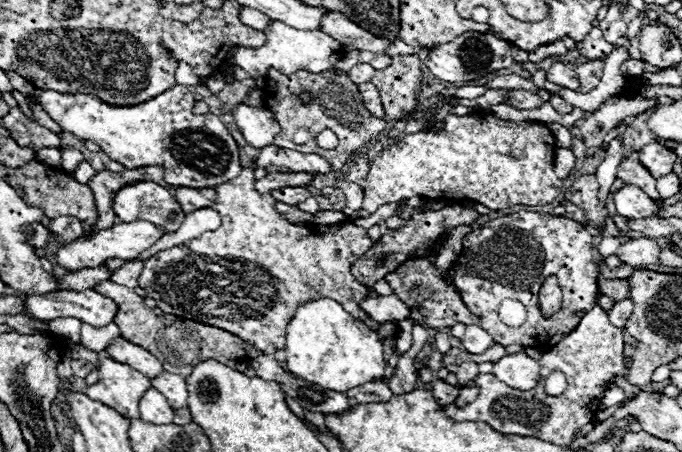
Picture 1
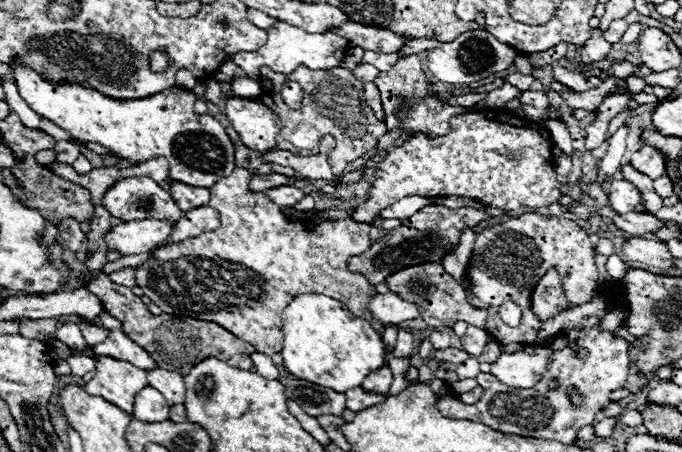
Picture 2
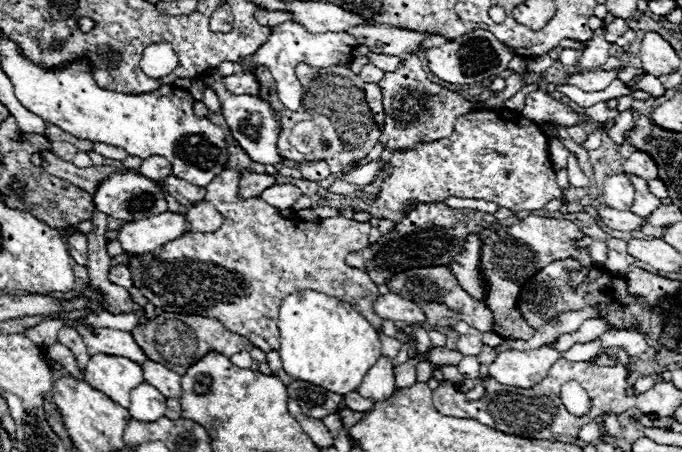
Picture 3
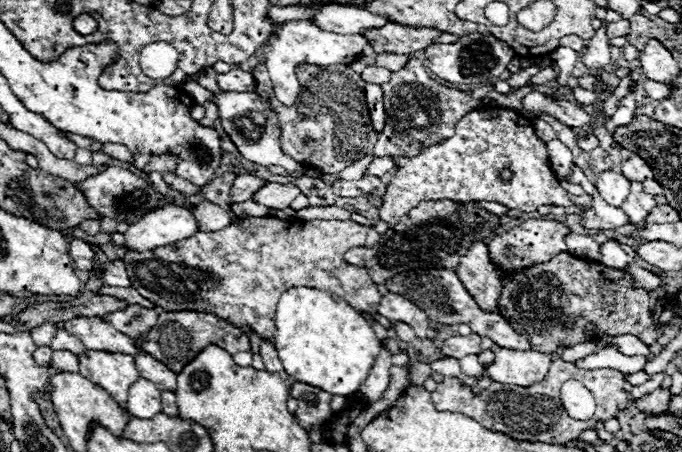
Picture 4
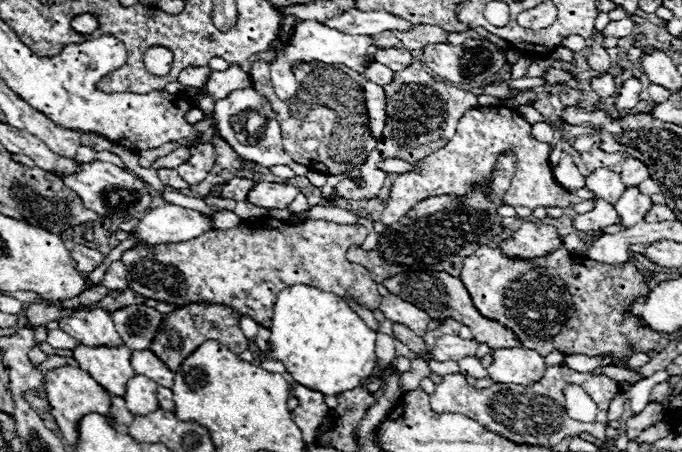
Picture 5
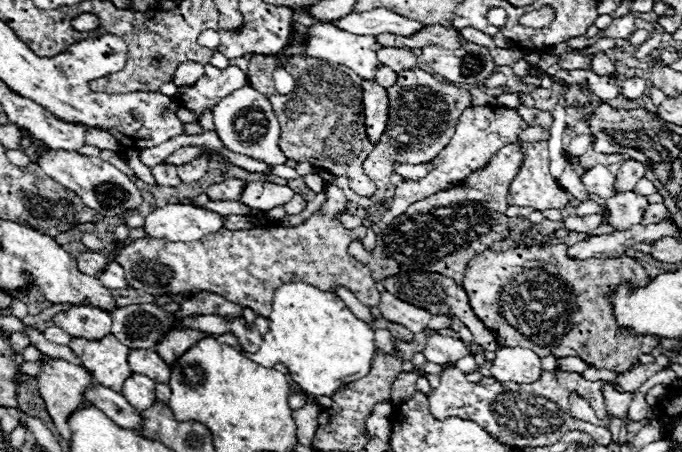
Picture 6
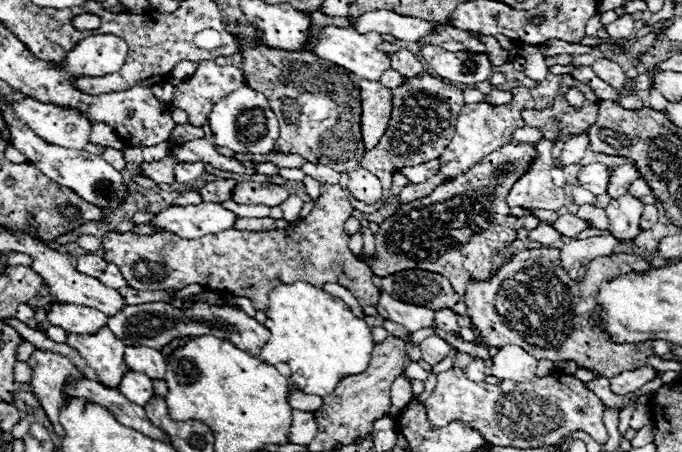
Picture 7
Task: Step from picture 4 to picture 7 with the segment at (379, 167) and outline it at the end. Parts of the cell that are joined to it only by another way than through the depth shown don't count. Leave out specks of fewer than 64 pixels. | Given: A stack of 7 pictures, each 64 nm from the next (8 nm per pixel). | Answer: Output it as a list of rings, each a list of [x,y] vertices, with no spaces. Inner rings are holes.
[[[434,160],[434,162],[426,162],[426,164],[422,164],[422,166],[414,166],[414,168],[402,168],[400,172],[402,172],[410,182],[418,184],[418,182],[424,182],[424,180],[428,180],[430,176],[438,174],[438,170],[440,170],[440,162]]]

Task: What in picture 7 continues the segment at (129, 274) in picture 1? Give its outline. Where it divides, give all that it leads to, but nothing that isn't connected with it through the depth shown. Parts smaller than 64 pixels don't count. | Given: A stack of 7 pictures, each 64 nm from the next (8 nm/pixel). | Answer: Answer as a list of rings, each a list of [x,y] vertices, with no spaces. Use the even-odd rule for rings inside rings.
[[[108,264],[106,266],[106,270],[102,272],[102,276],[98,278],[104,286],[108,286],[108,288],[122,288],[122,286],[126,286],[126,280],[124,280],[124,276],[122,276],[122,272],[118,270],[118,266],[114,266],[114,264]]]

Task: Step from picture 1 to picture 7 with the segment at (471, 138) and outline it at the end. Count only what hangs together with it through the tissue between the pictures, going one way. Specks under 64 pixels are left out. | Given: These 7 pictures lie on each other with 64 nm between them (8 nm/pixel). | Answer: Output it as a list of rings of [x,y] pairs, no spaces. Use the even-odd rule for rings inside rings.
[[[516,86],[510,90],[512,92],[512,102],[510,104],[502,104],[502,106],[492,106],[492,104],[484,104],[484,102],[478,102],[478,104],[466,104],[462,110],[460,110],[460,116],[458,116],[458,122],[456,122],[456,134],[452,138],[452,142],[448,144],[448,148],[444,150],[444,154],[438,158],[440,160],[440,172],[432,178],[428,178],[426,182],[422,184],[410,184],[410,186],[404,186],[402,192],[400,192],[400,200],[402,204],[408,204],[412,200],[418,200],[418,198],[424,198],[428,196],[436,186],[440,186],[444,180],[448,178],[454,178],[462,172],[466,172],[470,166],[478,164],[488,152],[494,152],[496,148],[512,142],[512,132],[516,128],[522,128],[524,126],[524,120],[520,116],[520,112],[524,108],[534,108],[534,98],[530,94],[528,88],[524,86]],[[542,142],[538,146],[538,158],[532,162],[532,170],[528,170],[506,196],[506,204],[510,208],[530,208],[530,210],[560,210],[566,206],[566,192],[556,188],[550,170],[552,170],[552,144]]]

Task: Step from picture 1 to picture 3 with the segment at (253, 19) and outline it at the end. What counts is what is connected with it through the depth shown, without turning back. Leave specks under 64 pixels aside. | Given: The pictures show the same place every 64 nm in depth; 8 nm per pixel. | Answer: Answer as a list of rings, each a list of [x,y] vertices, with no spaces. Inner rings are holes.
[[[260,10],[256,12],[256,20],[264,26],[276,26],[276,24],[282,24],[286,20],[292,20],[292,14],[290,12],[268,12],[268,10]]]

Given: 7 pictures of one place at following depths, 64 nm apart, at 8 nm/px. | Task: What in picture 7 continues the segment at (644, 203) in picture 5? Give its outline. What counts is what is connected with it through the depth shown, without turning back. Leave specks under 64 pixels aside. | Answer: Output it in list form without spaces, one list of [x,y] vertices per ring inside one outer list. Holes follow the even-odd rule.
[[[626,194],[626,196],[620,196],[618,200],[610,200],[610,204],[606,206],[606,216],[610,220],[610,234],[612,236],[620,236],[620,240],[632,240],[636,238],[638,234],[638,222],[640,222],[640,216],[642,216],[642,210],[644,210],[644,204]]]

